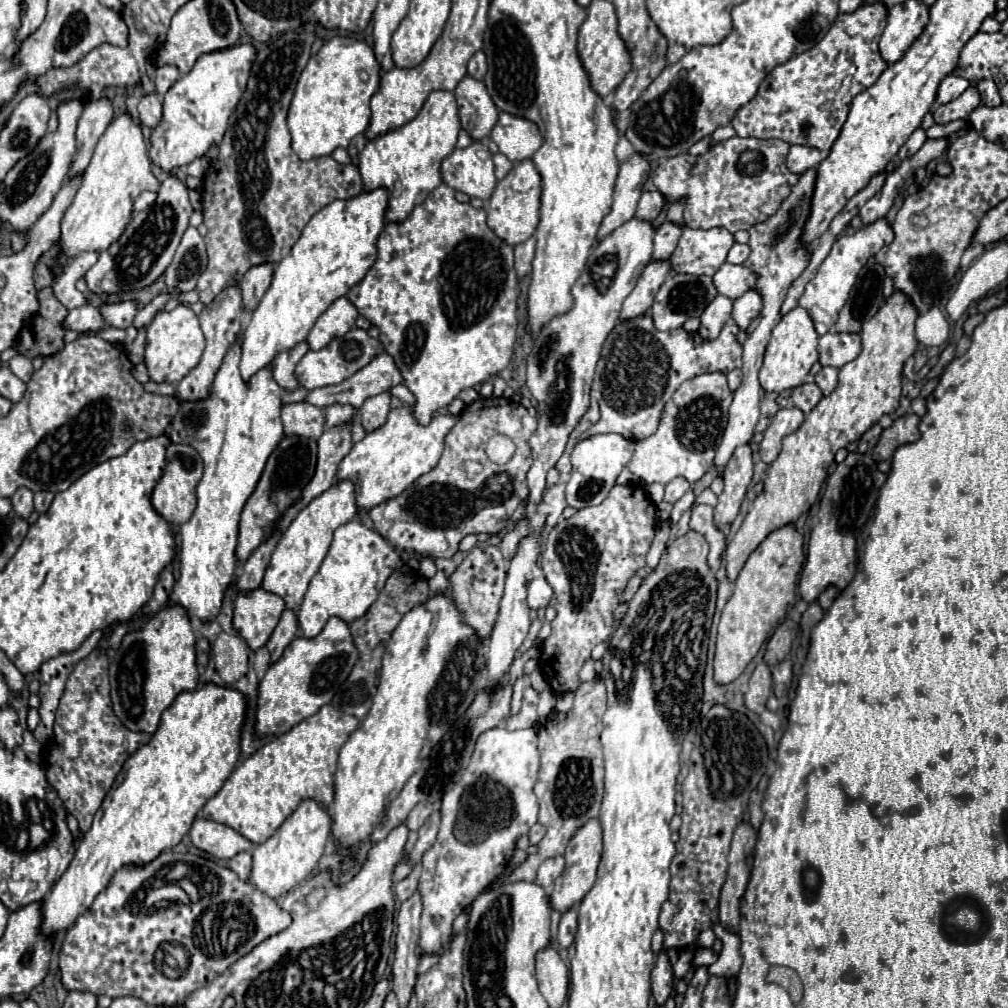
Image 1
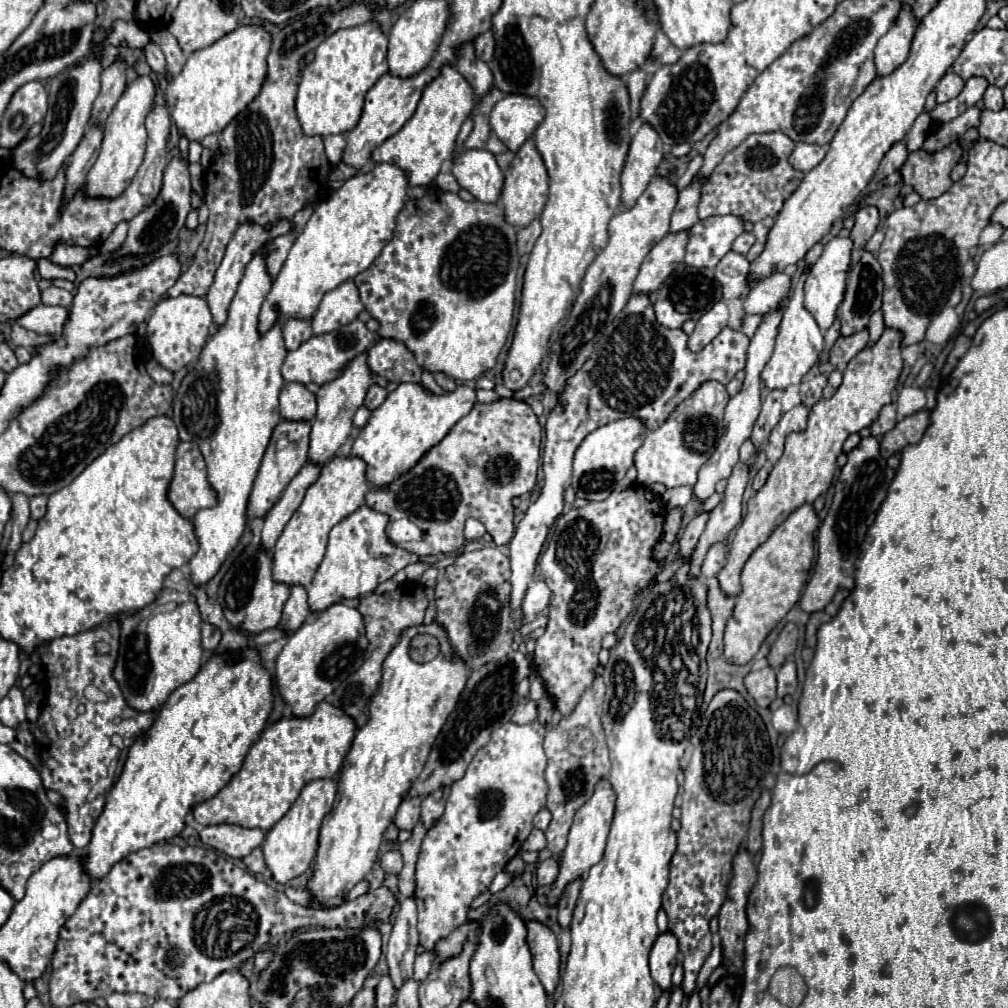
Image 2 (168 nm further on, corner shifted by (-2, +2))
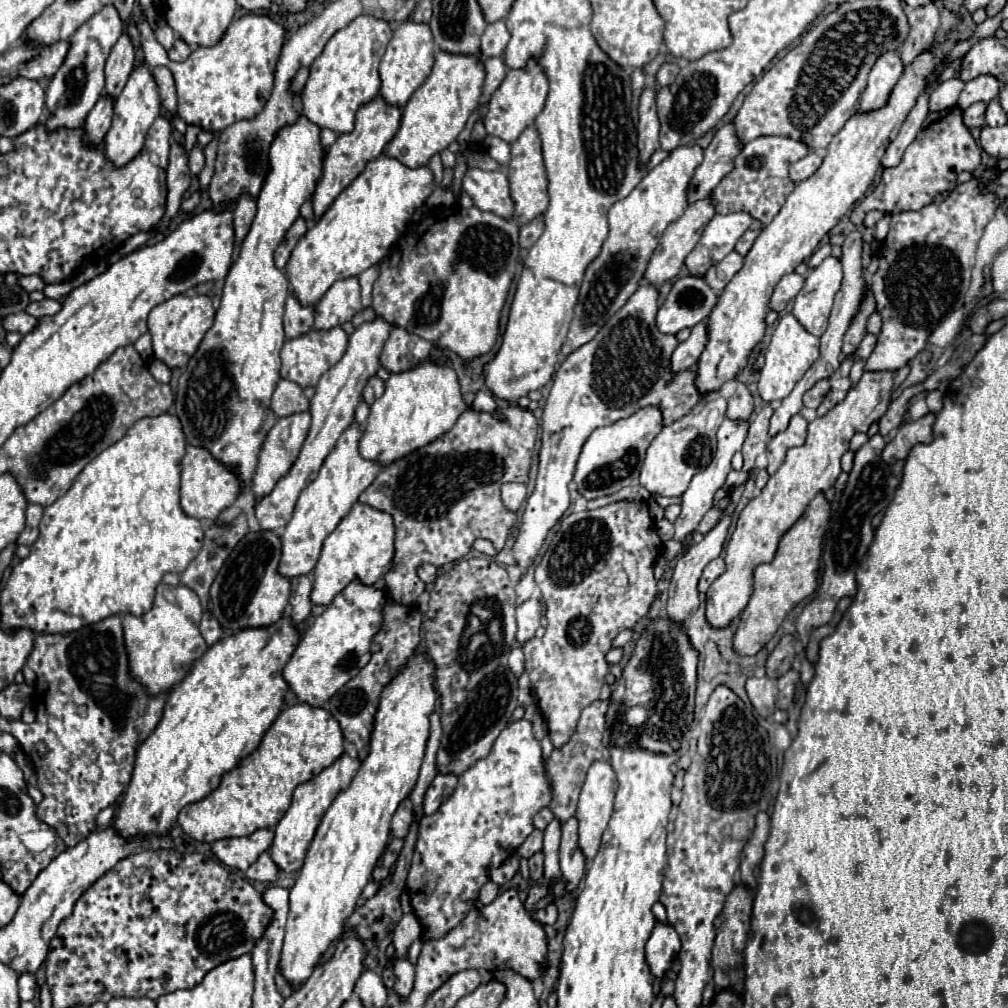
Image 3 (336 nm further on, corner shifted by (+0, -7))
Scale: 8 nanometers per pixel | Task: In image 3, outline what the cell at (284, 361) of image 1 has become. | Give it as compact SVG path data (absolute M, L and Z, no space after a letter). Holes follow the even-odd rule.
M295 296L287 298L285 306L285 336L295 340L313 330L313 308L303 308Z

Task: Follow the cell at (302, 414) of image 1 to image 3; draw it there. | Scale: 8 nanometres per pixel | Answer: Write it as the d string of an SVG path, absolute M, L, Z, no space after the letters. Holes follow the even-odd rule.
M281 378L275 392L273 392L271 410L279 418L285 418L285 416L291 416L291 414L297 414L297 412L307 412L309 410L309 400L305 398L303 390L297 384Z

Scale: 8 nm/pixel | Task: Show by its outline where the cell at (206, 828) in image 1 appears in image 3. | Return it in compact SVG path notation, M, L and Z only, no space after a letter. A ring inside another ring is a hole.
M257 830L245 838L223 838L211 844L213 854L229 868L247 870L273 842L273 830Z

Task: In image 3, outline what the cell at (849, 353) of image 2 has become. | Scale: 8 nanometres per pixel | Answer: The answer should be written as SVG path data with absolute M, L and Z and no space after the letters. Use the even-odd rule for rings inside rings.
M867 334L863 340L861 340L861 344L859 344L859 348L855 350L855 358L867 358L871 352L873 352L873 348L875 348L875 342L877 342L877 338L873 336L873 334Z

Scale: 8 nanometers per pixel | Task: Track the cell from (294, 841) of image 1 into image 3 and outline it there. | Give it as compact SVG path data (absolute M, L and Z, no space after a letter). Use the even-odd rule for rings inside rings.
M343 754L335 764L325 768L313 780L309 780L309 782L295 788L293 802L291 802L289 810L279 820L279 824L275 826L275 838L273 838L273 844L271 844L271 850L269 850L271 860L277 864L277 868L281 872L297 872L303 866L305 852L307 852L307 848L309 848L309 844L311 844L311 840L315 836L317 824L321 822L325 810L331 806L333 798L351 784L359 764L361 762L357 758L349 758L347 754Z

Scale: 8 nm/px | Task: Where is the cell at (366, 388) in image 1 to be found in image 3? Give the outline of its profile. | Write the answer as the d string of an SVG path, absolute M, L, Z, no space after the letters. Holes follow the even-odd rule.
M393 328L379 360L389 374L399 374L429 360L429 352L431 344L427 340L421 340L419 336L413 336L403 328Z

